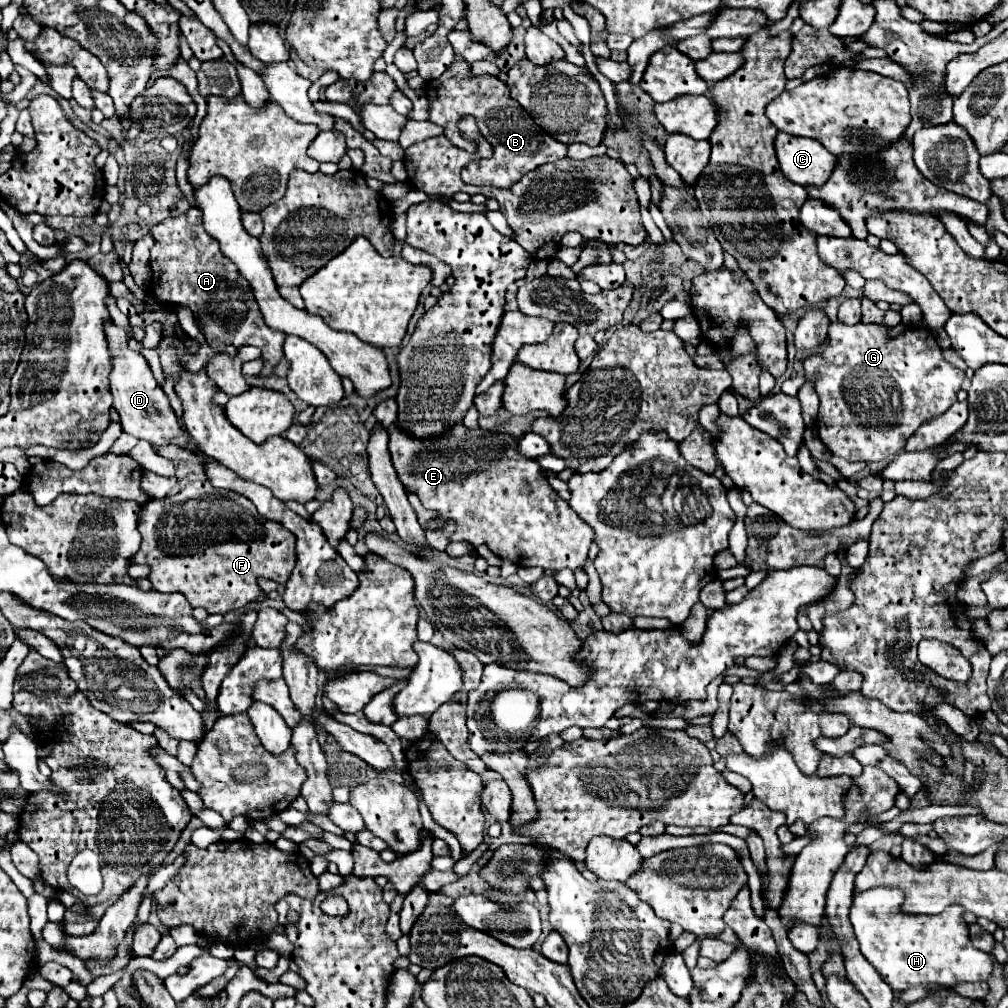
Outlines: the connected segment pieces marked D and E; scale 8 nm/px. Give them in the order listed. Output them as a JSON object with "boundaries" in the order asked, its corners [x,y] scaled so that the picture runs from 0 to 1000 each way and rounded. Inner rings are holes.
{"boundaries":[[[[108,319],[106,335],[108,335],[108,345],[112,345],[112,367],[108,373],[108,381],[112,391],[112,403],[116,405],[120,413],[120,423],[126,431],[146,437],[152,444],[168,442],[172,438],[172,433],[182,431],[182,425],[178,423],[178,417],[168,403],[168,395],[152,375],[146,357],[140,351],[126,345],[128,333],[130,333],[128,325],[122,327]]],[[[453,421],[449,427],[438,435],[412,437],[396,429],[394,425],[386,431],[386,448],[396,476],[402,484],[412,488],[422,504],[434,506],[436,516],[441,520],[445,514],[453,518],[453,526],[447,536],[463,536],[469,542],[483,540],[489,550],[503,554],[513,562],[535,562],[545,565],[574,565],[582,558],[584,542],[590,534],[586,522],[572,514],[570,506],[543,480],[539,474],[539,464],[525,454],[515,454],[511,446],[513,437],[503,431],[465,427]],[[459,462],[473,462],[473,466],[461,468]]]]}

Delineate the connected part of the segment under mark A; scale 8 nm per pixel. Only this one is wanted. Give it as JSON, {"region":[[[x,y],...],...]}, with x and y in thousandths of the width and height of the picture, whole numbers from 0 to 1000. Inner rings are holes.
{"region":[[[188,206],[176,216],[166,216],[152,224],[150,232],[154,236],[150,246],[152,276],[148,282],[152,294],[166,304],[188,304],[197,315],[195,321],[211,347],[221,347],[225,341],[255,343],[263,357],[259,373],[267,373],[273,361],[281,355],[283,331],[269,327],[261,319],[247,282],[235,272],[235,266],[219,252],[215,240],[211,240],[199,224],[199,208]]]}

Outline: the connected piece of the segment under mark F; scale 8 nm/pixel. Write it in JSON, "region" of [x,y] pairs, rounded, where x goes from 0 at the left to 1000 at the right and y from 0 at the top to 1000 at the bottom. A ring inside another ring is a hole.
{"region":[[[191,478],[191,480],[186,480],[186,484],[182,484],[174,492],[166,492],[166,494],[160,494],[160,496],[148,496],[140,504],[140,510],[138,510],[138,528],[142,532],[142,538],[140,538],[138,548],[128,554],[128,560],[148,562],[148,565],[150,565],[148,567],[148,577],[152,579],[152,583],[156,587],[180,587],[191,603],[201,601],[207,609],[223,609],[227,605],[235,605],[235,603],[245,601],[247,597],[251,597],[253,593],[257,593],[261,589],[261,585],[257,583],[257,577],[255,577],[257,573],[265,573],[265,575],[273,575],[277,579],[283,579],[287,575],[289,567],[291,567],[291,562],[293,562],[293,534],[287,526],[283,526],[277,518],[259,514],[259,510],[255,510],[255,504],[243,492],[239,492],[235,488],[227,488],[227,486],[215,486],[207,478]]]}

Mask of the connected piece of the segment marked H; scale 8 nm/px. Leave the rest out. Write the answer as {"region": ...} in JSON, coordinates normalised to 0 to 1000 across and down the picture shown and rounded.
{"region":[[[866,881],[850,887],[842,905],[854,946],[886,982],[900,982],[910,976],[945,978],[981,970],[985,960],[983,948],[963,938],[955,903],[943,899],[928,909],[894,907],[894,895],[894,883]]]}

